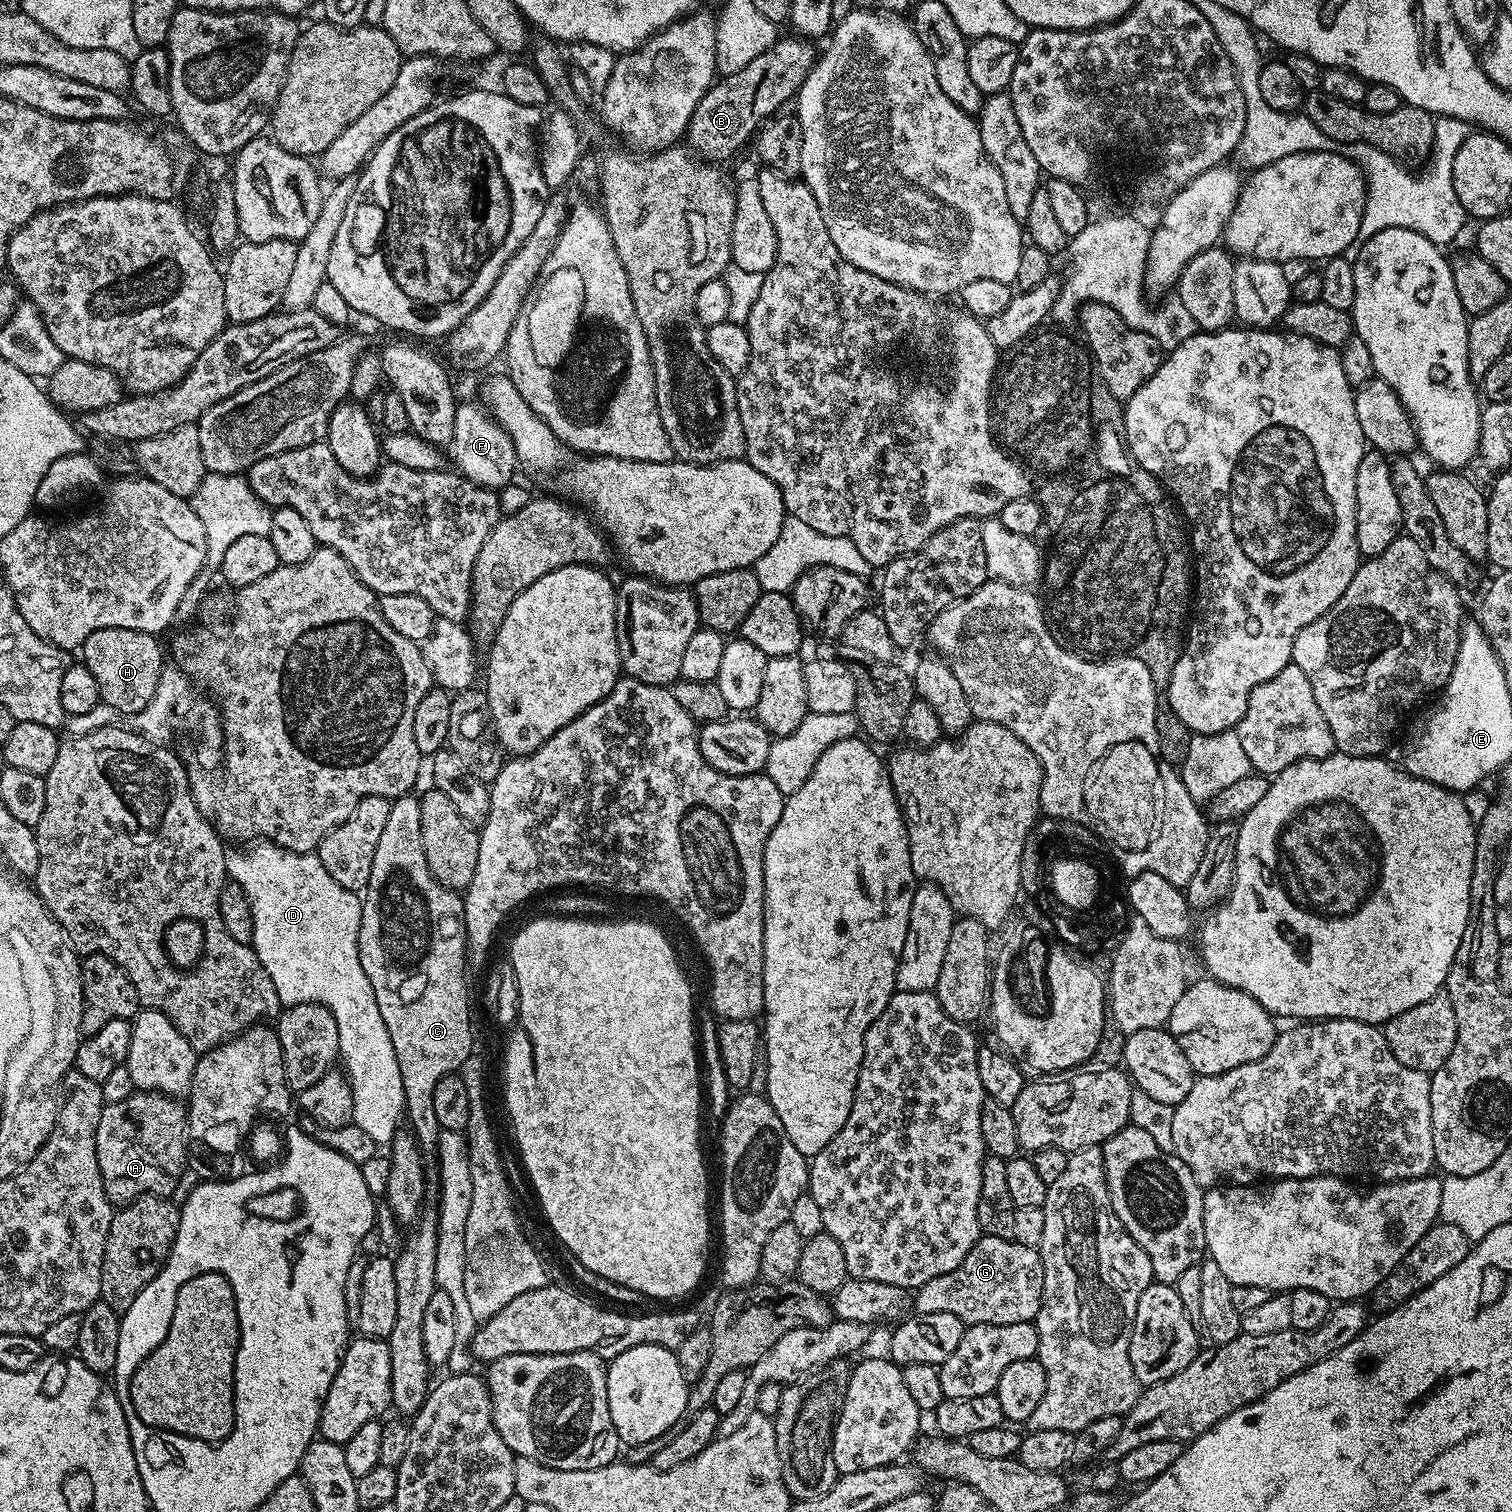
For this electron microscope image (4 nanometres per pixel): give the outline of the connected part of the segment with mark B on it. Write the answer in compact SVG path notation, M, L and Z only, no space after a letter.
M788 34L788 37L777 39L776 43L768 48L758 58L743 66L742 70L729 76L720 76L713 83L708 92L698 102L694 114L688 123L686 133L686 144L699 159L709 162L724 162L728 160L744 143L755 137L758 129L765 123L766 118L771 118L781 111L784 103L791 101L796 93L800 91L802 82L810 74L810 70L816 65L818 59L817 49L812 49L813 41L808 38L801 38L795 34Z

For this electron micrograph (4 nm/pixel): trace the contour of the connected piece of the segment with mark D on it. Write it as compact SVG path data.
M268 841L253 843L248 854L229 851L227 877L242 886L250 902L252 920L251 946L270 976L281 1005L292 1007L300 1004L324 1005L332 1012L336 1048L344 1062L343 1069L349 1080L354 1098L353 1123L365 1130L377 1145L391 1143L399 1131L399 1122L405 1115L405 1094L402 1090L400 1071L394 1058L394 1046L386 1030L374 990L358 954L358 931L361 930L361 897L340 886L322 865L317 853L294 852Z

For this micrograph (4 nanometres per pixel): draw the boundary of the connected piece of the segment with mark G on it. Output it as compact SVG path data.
M981 1235L980 1239L962 1258L962 1262L952 1272L938 1278L930 1278L922 1287L915 1289L914 1308L919 1314L954 1314L965 1326L970 1324L993 1324L1006 1326L1014 1322L1035 1321L1042 1306L1042 1258L1039 1251L1030 1246L1022 1246L1017 1240L994 1238Z

